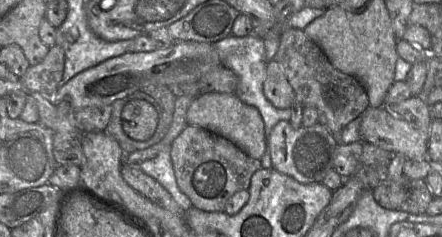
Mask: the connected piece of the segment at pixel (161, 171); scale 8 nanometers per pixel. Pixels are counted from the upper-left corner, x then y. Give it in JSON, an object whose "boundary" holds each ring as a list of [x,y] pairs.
{"boundary":[[[171,145],[167,146],[155,158],[143,161],[140,168],[157,180],[186,212],[192,207],[190,199],[180,190],[171,160]]]}

